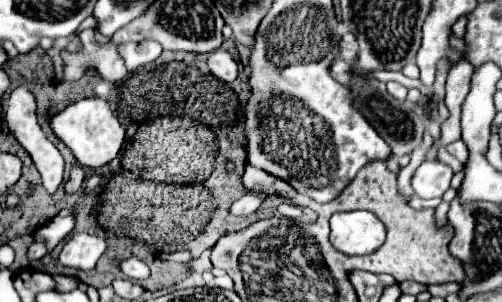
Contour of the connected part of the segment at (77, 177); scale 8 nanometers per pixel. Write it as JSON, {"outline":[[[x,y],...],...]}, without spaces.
{"outline":[[[75,165],[73,169],[71,169],[71,177],[69,177],[69,181],[65,183],[65,191],[69,193],[69,195],[73,195],[73,193],[77,193],[77,189],[81,187],[81,183],[83,183],[83,167],[79,167],[79,165]]]}

